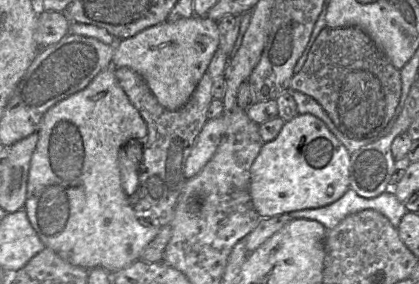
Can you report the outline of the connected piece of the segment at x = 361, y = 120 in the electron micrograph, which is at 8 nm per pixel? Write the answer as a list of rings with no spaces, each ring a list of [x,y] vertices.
[[[354,26],[325,27],[314,41],[305,64],[290,83],[290,90],[316,100],[348,138],[366,144],[391,131],[401,87],[400,70],[391,64],[363,29]]]

